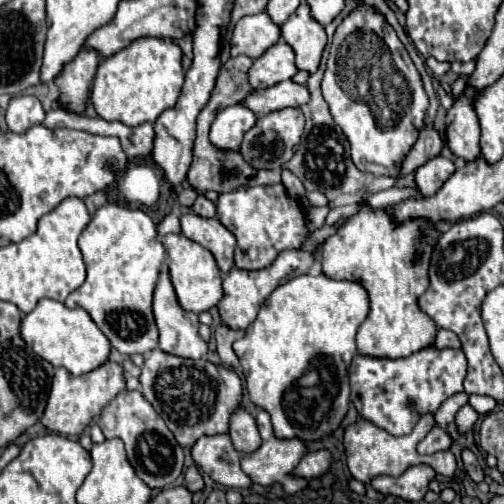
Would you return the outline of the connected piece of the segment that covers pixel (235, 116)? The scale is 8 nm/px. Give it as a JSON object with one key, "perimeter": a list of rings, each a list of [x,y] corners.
{"perimeter":[[[236,103],[220,111],[210,127],[210,143],[222,151],[236,151],[244,133],[254,127],[256,115],[244,105]]]}

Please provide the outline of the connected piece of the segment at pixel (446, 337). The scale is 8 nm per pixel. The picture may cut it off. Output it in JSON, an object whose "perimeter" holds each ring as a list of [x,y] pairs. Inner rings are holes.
{"perimeter":[[[438,329],[438,335],[436,335],[434,345],[438,349],[444,349],[444,347],[456,347],[456,349],[460,349],[462,347],[458,335],[454,335],[454,331],[446,331],[446,329]]]}

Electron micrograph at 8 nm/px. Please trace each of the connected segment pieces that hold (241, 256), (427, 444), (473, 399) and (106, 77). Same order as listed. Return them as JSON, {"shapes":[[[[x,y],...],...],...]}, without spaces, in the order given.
{"shapes":[[[[284,185],[270,187],[238,187],[236,191],[222,193],[216,203],[216,217],[236,237],[238,245],[234,251],[234,263],[238,269],[256,271],[270,267],[274,259],[286,249],[302,249],[306,241],[306,215],[298,199],[292,199]]],[[[438,425],[426,435],[424,441],[418,443],[418,451],[424,453],[436,453],[436,449],[448,449],[450,447],[450,437],[444,429],[440,429]]],[[[470,395],[468,403],[480,413],[480,415],[488,415],[496,409],[496,401],[492,397],[486,397],[486,395]]],[[[140,37],[98,65],[92,83],[92,103],[102,119],[136,127],[148,121],[154,123],[164,109],[174,107],[182,83],[182,49],[172,39]]]]}

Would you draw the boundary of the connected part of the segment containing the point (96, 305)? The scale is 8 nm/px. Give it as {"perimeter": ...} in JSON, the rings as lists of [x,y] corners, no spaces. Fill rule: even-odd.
{"perimeter":[[[118,203],[100,207],[78,239],[86,263],[86,281],[68,295],[66,307],[82,307],[100,325],[112,347],[120,353],[148,353],[158,345],[158,329],[152,315],[152,293],[158,281],[166,249],[156,241],[156,225],[140,211]]]}

